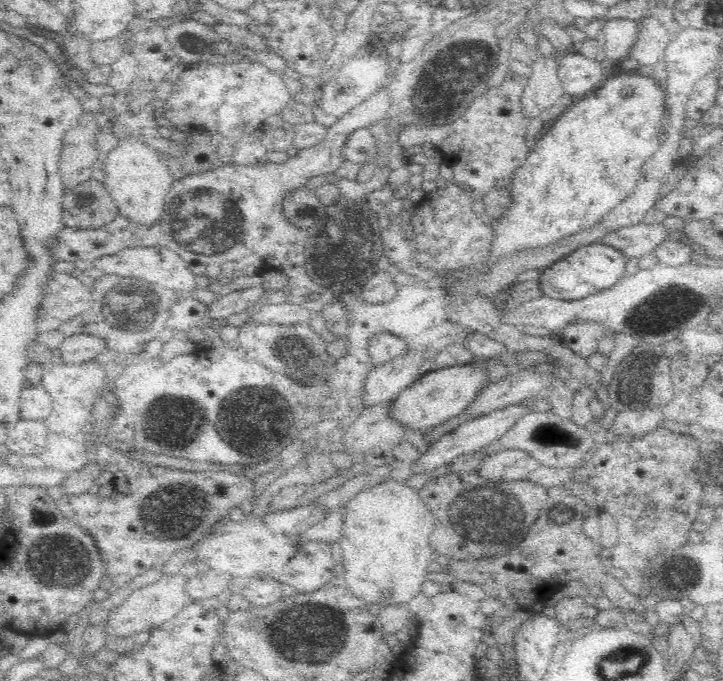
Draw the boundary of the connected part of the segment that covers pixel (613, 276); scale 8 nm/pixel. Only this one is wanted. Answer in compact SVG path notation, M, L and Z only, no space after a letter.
M600 240L579 246L572 254L561 258L535 275L540 280L544 295L555 299L572 300L613 285L629 271L632 265L633 263L620 247Z

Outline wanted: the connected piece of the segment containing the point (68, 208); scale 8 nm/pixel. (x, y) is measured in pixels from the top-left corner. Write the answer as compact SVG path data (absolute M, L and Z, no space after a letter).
M82 182L74 190L63 192L65 226L79 229L98 228L118 216L111 194L100 182Z

